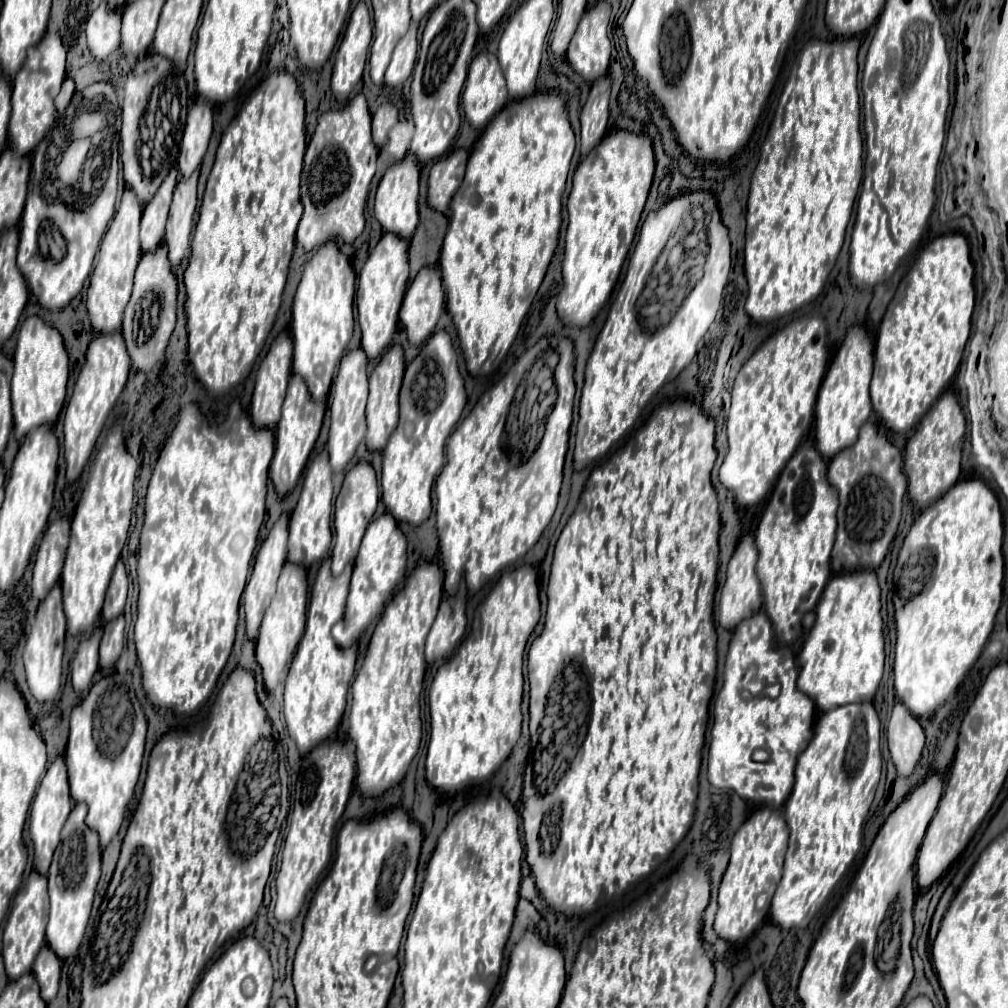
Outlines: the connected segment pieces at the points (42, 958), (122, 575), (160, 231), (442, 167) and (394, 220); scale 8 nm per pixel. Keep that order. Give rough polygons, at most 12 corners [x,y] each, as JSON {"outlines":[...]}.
{"outlines":[[[45,945],[33,965],[41,997],[59,991],[61,959]],[[123,561],[115,565],[103,621],[113,621],[125,609],[127,573]],[[171,169],[141,217],[141,249],[157,249],[165,223],[177,169]],[[455,149],[431,167],[427,199],[447,211],[463,181],[469,151]],[[411,155],[387,169],[375,195],[383,231],[409,241],[419,225]]]}

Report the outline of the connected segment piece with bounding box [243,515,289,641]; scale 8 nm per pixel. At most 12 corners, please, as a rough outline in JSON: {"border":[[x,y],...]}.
{"border":[[289,519],[263,541],[243,591],[245,637],[257,639],[287,559]]}

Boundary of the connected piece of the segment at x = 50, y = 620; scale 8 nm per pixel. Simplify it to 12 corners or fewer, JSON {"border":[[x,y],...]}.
{"border":[[55,585],[37,609],[23,661],[31,695],[61,693],[65,611]]}

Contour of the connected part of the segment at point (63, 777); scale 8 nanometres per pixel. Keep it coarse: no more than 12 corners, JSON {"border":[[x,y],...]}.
{"border":[[65,759],[49,765],[29,813],[33,865],[47,875],[75,801]]}

